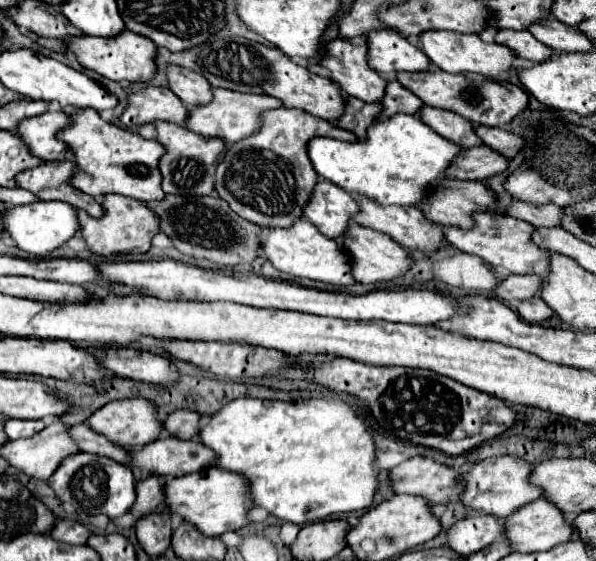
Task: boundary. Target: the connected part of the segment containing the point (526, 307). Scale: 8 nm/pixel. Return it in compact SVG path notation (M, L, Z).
M536 297L536 301L518 301L516 303L516 311L520 313L520 317L528 323L542 323L546 319L552 317L552 309L546 307L546 303L542 303L542 299Z

